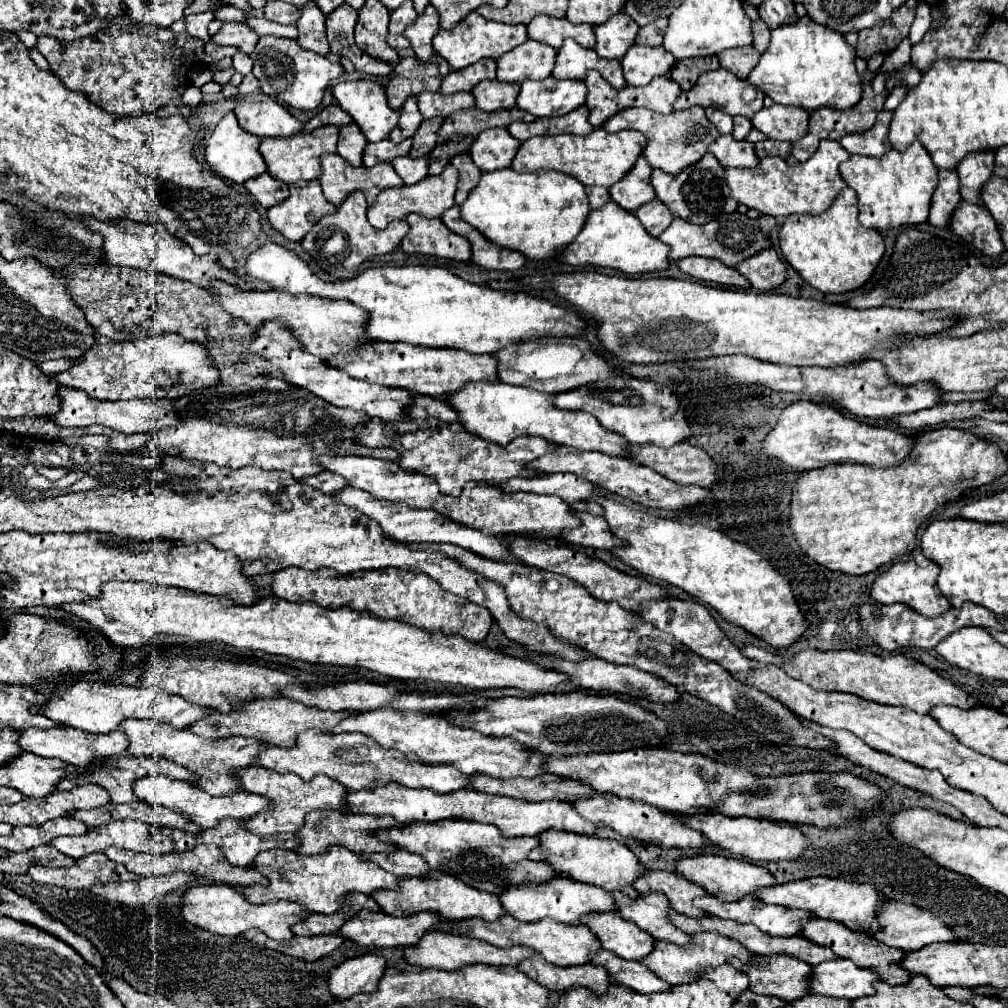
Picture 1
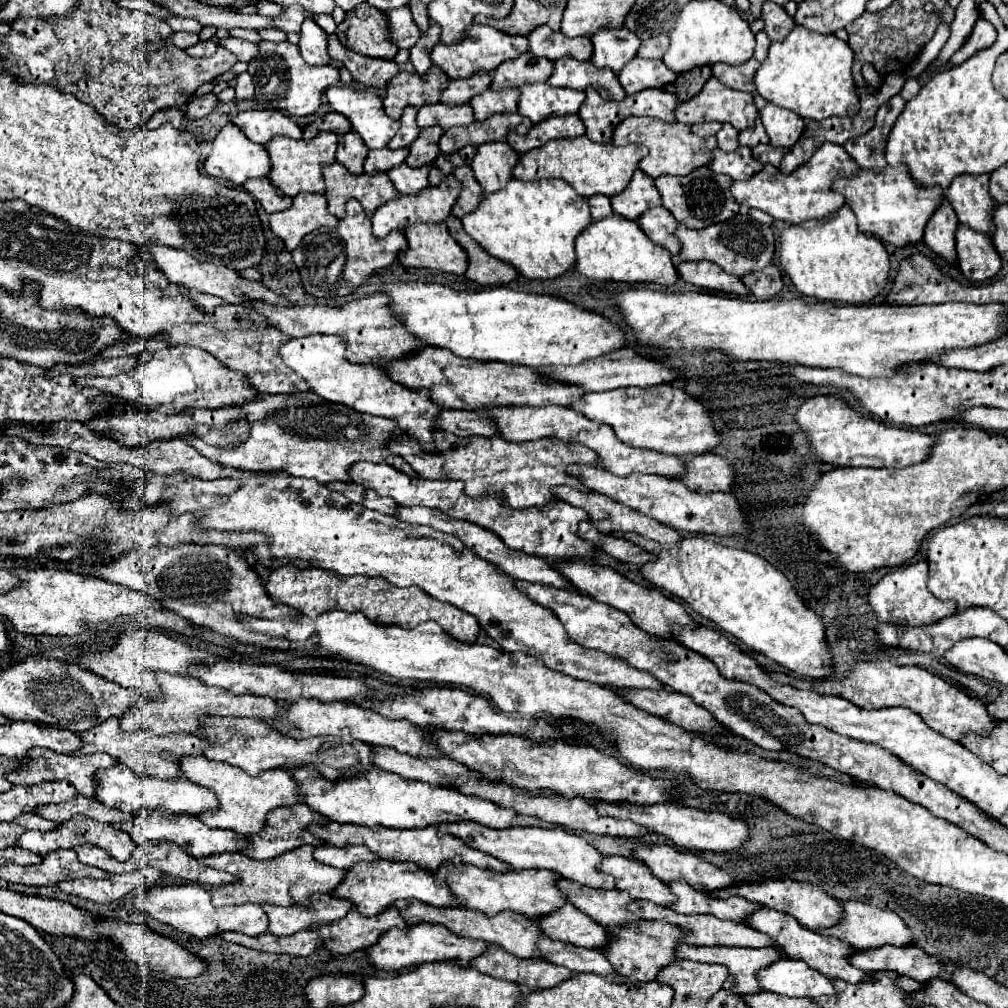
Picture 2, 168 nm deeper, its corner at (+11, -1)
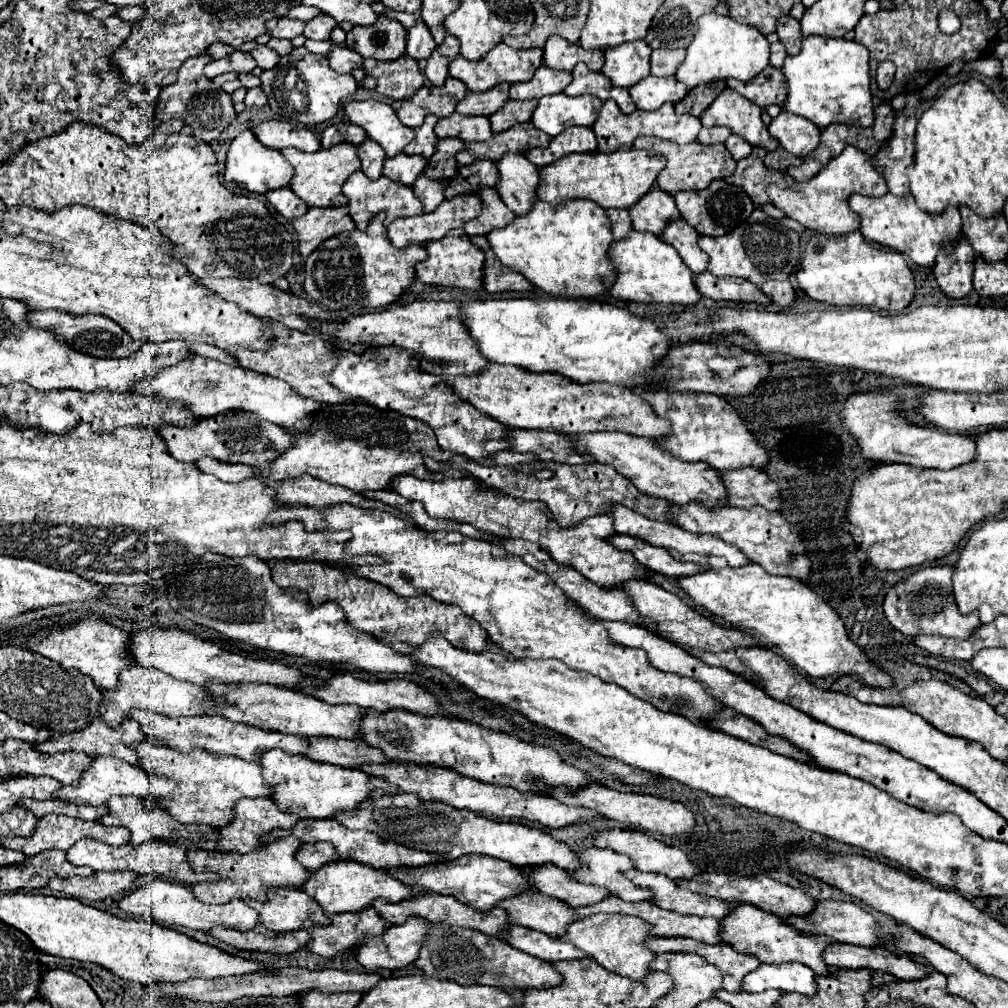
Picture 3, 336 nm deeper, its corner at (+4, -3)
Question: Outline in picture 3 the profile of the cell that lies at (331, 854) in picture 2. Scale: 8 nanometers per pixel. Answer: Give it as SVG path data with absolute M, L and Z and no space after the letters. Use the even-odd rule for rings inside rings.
M314 842L314 844L302 844L302 848L296 852L298 864L302 864L308 870L316 870L332 860L338 860L332 844Z

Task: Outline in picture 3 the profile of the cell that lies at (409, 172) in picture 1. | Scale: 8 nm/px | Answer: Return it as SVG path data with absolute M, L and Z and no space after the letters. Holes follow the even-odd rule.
M420 176L420 180L416 180L412 188L414 194L420 198L420 202L424 204L424 210L434 212L444 202L446 186L448 186L446 180L428 180L426 176Z

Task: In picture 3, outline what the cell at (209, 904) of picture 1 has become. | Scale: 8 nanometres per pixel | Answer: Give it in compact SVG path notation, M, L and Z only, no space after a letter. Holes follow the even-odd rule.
M142 880L136 890L126 894L124 898L118 900L118 908L126 914L138 916L138 918L154 918L154 922L162 926L182 926L182 928L194 928L194 930L210 930L212 926L224 926L224 928L240 928L248 930L258 924L258 916L252 908L248 908L242 900L230 900L220 906L204 904L194 900L192 892L188 886L182 886L178 882L168 882L168 880Z

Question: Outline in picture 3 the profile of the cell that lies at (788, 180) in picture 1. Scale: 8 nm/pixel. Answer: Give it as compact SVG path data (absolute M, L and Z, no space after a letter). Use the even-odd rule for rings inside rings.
M844 148L844 152L828 162L824 170L820 170L812 180L808 182L794 182L792 188L778 188L776 184L770 184L768 196L772 198L772 204L786 212L788 218L800 222L808 230L824 232L824 234L850 234L860 228L860 216L850 210L848 198L852 194L864 194L864 196L884 196L888 194L888 186L884 176L876 170L874 158L862 152L860 148Z

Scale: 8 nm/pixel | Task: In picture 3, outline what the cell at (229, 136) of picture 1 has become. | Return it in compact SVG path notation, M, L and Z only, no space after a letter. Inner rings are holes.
M246 130L232 140L230 150L228 150L228 160L226 160L226 172L224 172L226 182L234 182L248 192L266 194L270 190L290 186L292 176L294 176L294 168L288 164L288 160L282 156L282 152L262 146L252 130Z

